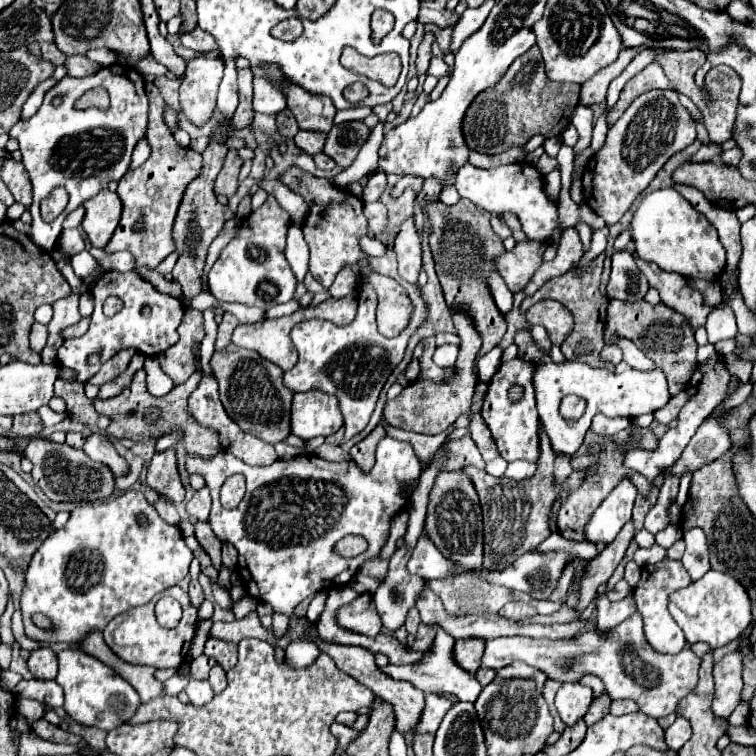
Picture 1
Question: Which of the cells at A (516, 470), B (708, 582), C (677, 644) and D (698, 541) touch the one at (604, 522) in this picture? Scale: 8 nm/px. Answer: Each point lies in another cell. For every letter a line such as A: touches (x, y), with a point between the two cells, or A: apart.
A: apart
B: apart
C: apart
D: apart

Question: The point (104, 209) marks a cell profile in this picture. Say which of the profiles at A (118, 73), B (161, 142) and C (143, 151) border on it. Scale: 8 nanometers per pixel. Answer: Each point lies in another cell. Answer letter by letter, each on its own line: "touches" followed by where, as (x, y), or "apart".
A: touches (94, 195)
B: touches (119, 220)
C: apart

